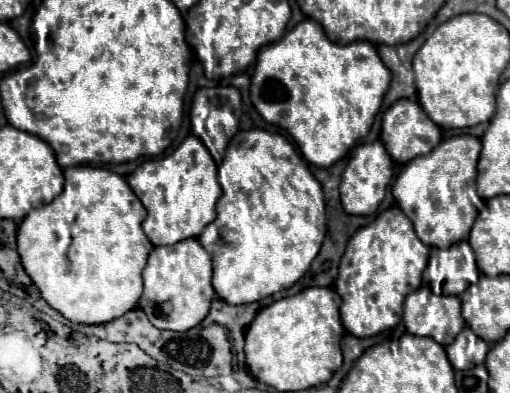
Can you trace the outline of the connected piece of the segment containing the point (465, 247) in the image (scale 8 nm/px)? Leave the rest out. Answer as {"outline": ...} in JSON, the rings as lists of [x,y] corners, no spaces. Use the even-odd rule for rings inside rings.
{"outline":[[[457,242],[447,250],[433,248],[431,258],[427,264],[427,272],[423,274],[423,282],[435,292],[435,294],[455,294],[459,296],[467,286],[475,284],[479,278],[479,270],[475,264],[475,252],[471,250],[469,242]]]}

